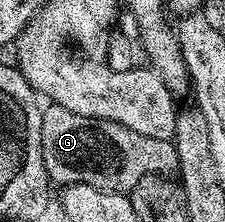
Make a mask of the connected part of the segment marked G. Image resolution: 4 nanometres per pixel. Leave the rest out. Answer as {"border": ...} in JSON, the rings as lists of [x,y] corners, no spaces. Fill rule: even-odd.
{"border":[[[53,102],[47,105],[42,108],[42,161],[55,185],[87,184],[105,192],[125,193],[148,174],[177,173],[173,139],[148,138],[148,134],[136,134],[136,130],[111,120],[84,118]]]}

